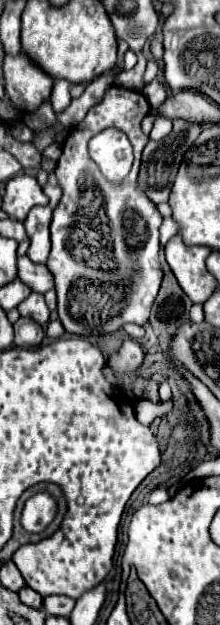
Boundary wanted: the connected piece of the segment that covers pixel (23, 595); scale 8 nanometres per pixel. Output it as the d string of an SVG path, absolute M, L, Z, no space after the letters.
M24 587L24 591L20 591L18 595L20 595L20 601L22 601L24 605L28 605L28 607L34 607L34 609L40 609L40 607L42 607L44 597L42 597L40 593L32 591L30 587Z

